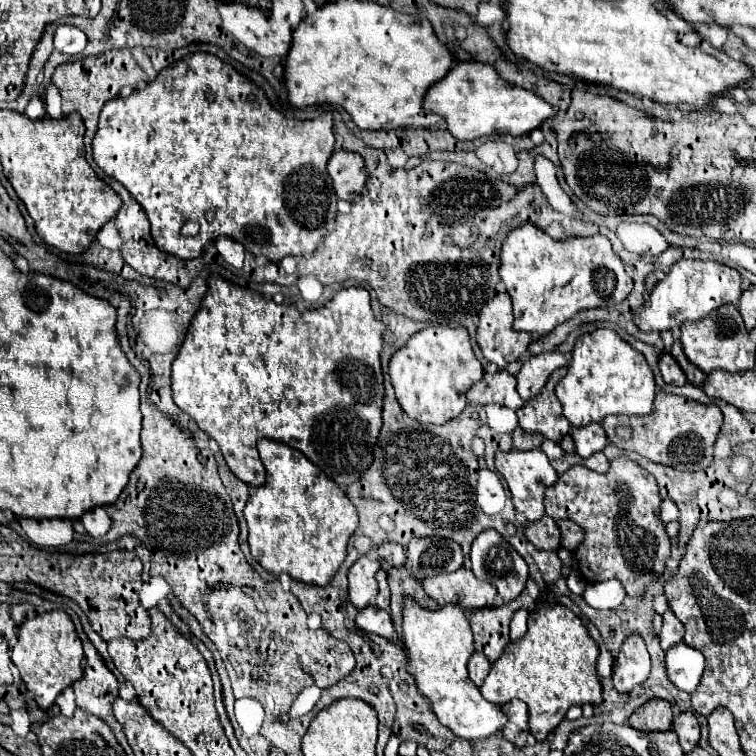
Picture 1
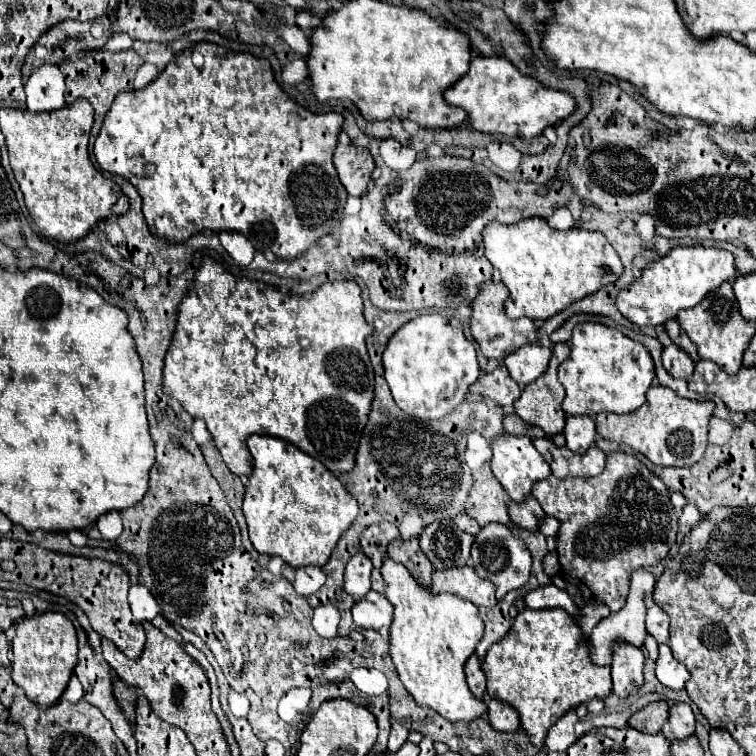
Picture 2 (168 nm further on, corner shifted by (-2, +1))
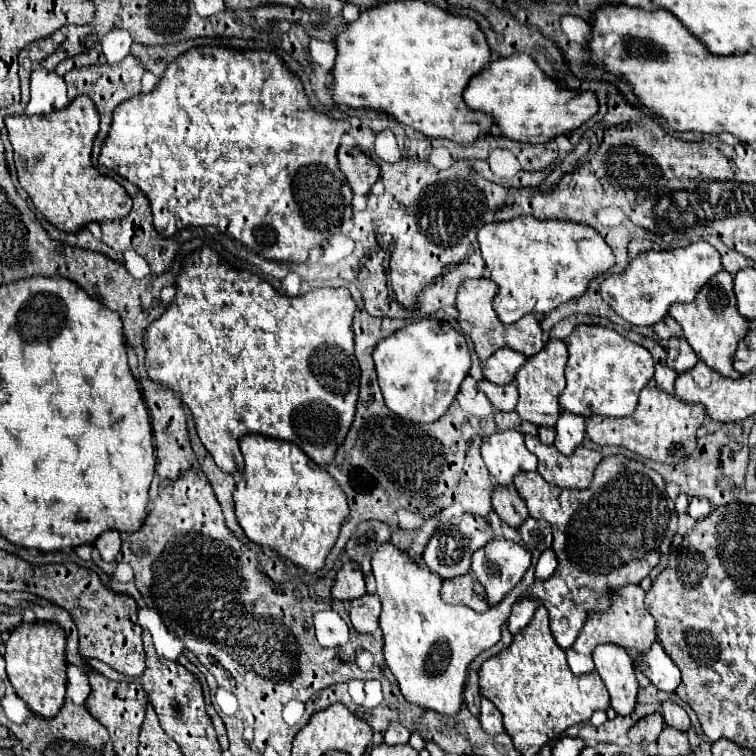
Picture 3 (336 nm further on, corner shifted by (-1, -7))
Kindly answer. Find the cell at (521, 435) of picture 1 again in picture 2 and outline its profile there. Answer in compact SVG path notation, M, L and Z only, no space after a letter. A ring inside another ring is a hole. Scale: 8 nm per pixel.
M511 414L503 420L503 426L505 426L505 434L511 434L511 436L527 436L527 438L541 438L545 436L545 432L537 426L529 426L525 424L517 414Z

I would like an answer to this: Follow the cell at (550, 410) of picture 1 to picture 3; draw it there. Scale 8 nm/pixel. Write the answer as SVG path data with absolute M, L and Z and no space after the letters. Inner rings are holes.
M550 338L538 354L530 356L524 362L524 366L518 368L516 378L514 378L516 386L518 386L518 392L520 392L516 412L520 414L522 420L528 420L528 422L538 424L538 426L554 426L556 424L556 420L560 416L558 396L566 386L564 366L566 366L566 344L562 340Z

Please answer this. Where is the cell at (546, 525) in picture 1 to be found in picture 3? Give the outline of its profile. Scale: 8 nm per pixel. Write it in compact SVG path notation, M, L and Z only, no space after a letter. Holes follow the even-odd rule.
M498 484L492 492L492 508L512 528L518 528L528 518L526 504L514 486Z

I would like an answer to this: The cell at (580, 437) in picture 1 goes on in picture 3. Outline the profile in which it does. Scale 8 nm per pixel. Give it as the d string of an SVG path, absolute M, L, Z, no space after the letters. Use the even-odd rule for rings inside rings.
M562 410L560 412L560 418L554 426L556 430L556 440L554 440L554 446L562 452L562 454L572 454L576 450L576 446L582 444L584 440L584 430L586 422L584 422L584 416L580 414L572 414L572 412L566 412Z

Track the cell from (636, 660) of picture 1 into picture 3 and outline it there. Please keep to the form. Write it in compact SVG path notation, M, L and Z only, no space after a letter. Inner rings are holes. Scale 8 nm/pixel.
M602 644L594 650L594 664L610 692L610 706L620 716L630 714L636 704L638 680L628 652L616 644Z

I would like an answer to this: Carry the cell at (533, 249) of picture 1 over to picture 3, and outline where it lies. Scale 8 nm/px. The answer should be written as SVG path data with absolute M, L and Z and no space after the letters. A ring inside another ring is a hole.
M518 216L506 222L484 224L478 230L478 244L486 268L490 270L490 278L498 284L494 310L504 324L512 324L528 312L548 314L552 308L558 308L566 300L582 296L594 276L614 266L612 248L604 242L604 238L594 228L568 220L538 220L534 216Z

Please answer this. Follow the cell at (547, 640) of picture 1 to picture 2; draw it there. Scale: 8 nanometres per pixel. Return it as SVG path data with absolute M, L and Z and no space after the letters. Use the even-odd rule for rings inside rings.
M527 608L521 612L515 620L507 636L499 642L495 642L483 662L483 672L487 676L487 694L491 698L503 700L517 708L521 726L527 730L531 742L541 748L547 736L547 730L571 708L589 702L593 698L605 698L611 690L611 676L609 668L597 666L591 660L589 652L589 640L585 640L581 628L577 628L577 622L573 616L561 608L547 608L547 610L533 610Z

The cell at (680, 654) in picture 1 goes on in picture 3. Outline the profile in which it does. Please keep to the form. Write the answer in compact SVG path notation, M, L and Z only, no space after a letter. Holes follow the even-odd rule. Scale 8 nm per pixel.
M654 642L648 652L640 654L634 660L634 664L636 664L636 668L640 672L644 672L652 680L652 684L658 690L674 692L678 688L678 684L680 684L678 666L672 662L672 658L666 654L666 650L658 642Z

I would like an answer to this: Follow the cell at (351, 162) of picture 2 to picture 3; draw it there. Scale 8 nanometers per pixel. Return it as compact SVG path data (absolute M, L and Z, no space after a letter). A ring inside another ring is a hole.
M340 146L338 160L354 194L368 194L372 184L380 178L380 168L358 146Z

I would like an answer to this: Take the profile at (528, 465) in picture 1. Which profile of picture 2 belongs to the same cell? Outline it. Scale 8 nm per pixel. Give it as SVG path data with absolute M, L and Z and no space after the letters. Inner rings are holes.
M503 434L499 438L493 440L491 444L493 448L493 458L491 458L491 470L495 474L495 478L501 482L501 486L507 490L507 494L513 498L513 502L521 504L531 496L531 490L535 486L535 482L551 476L551 468L545 462L545 458L539 456L539 452L535 450L533 442L529 438L521 438L521 436L509 436Z

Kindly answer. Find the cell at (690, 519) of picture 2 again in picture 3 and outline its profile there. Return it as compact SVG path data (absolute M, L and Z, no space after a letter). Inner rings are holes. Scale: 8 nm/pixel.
M692 498L692 500L690 500L688 514L690 514L692 518L700 520L700 518L708 516L708 512L710 512L710 510L712 510L712 504L710 504L710 500L708 500L708 498Z

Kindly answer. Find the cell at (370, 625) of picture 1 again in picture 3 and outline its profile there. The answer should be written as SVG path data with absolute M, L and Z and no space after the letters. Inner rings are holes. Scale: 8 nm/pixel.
M364 594L350 602L350 622L356 632L368 634L378 628L380 598L376 594Z

